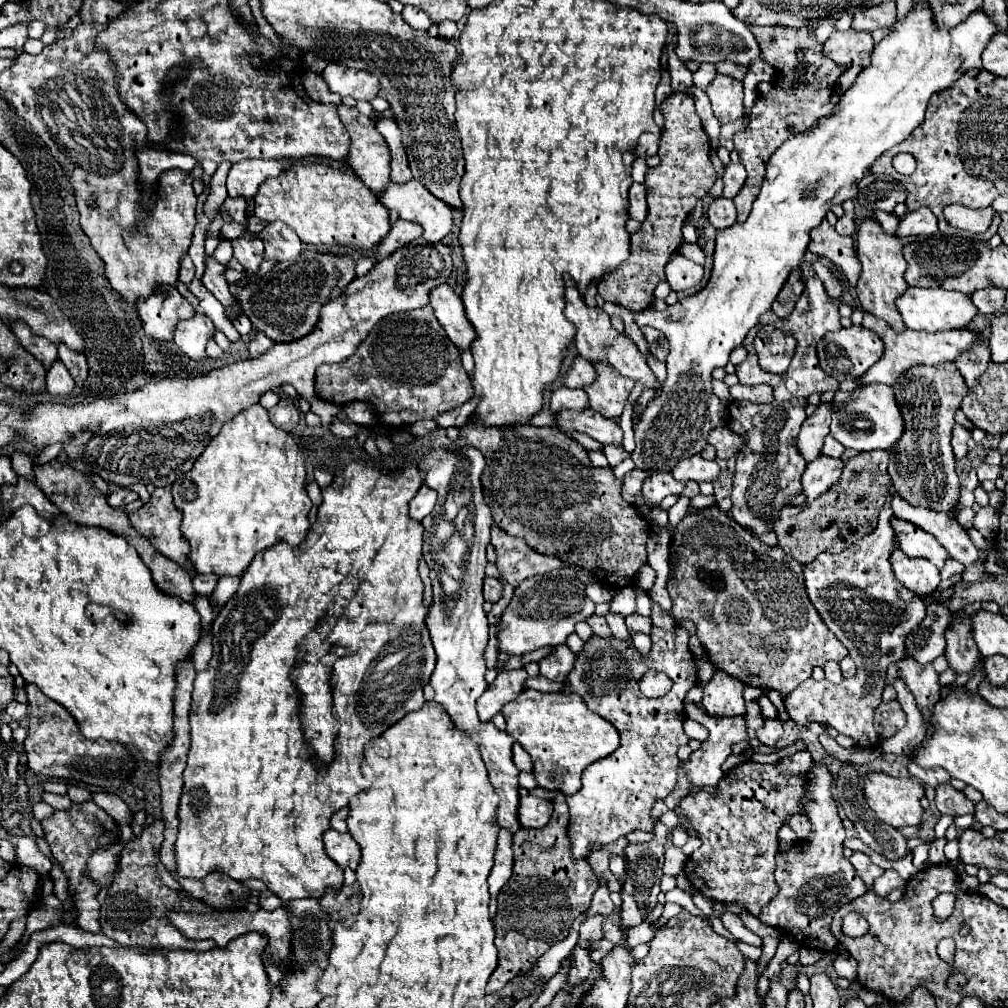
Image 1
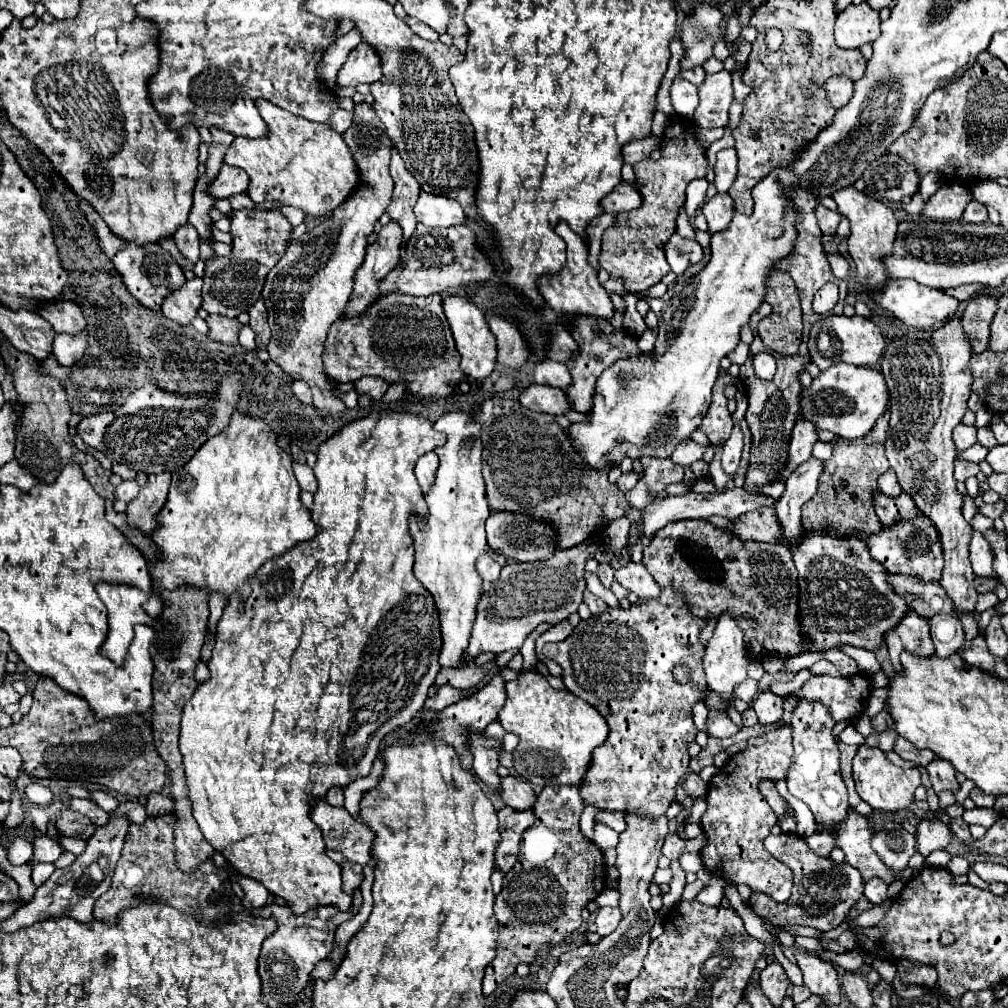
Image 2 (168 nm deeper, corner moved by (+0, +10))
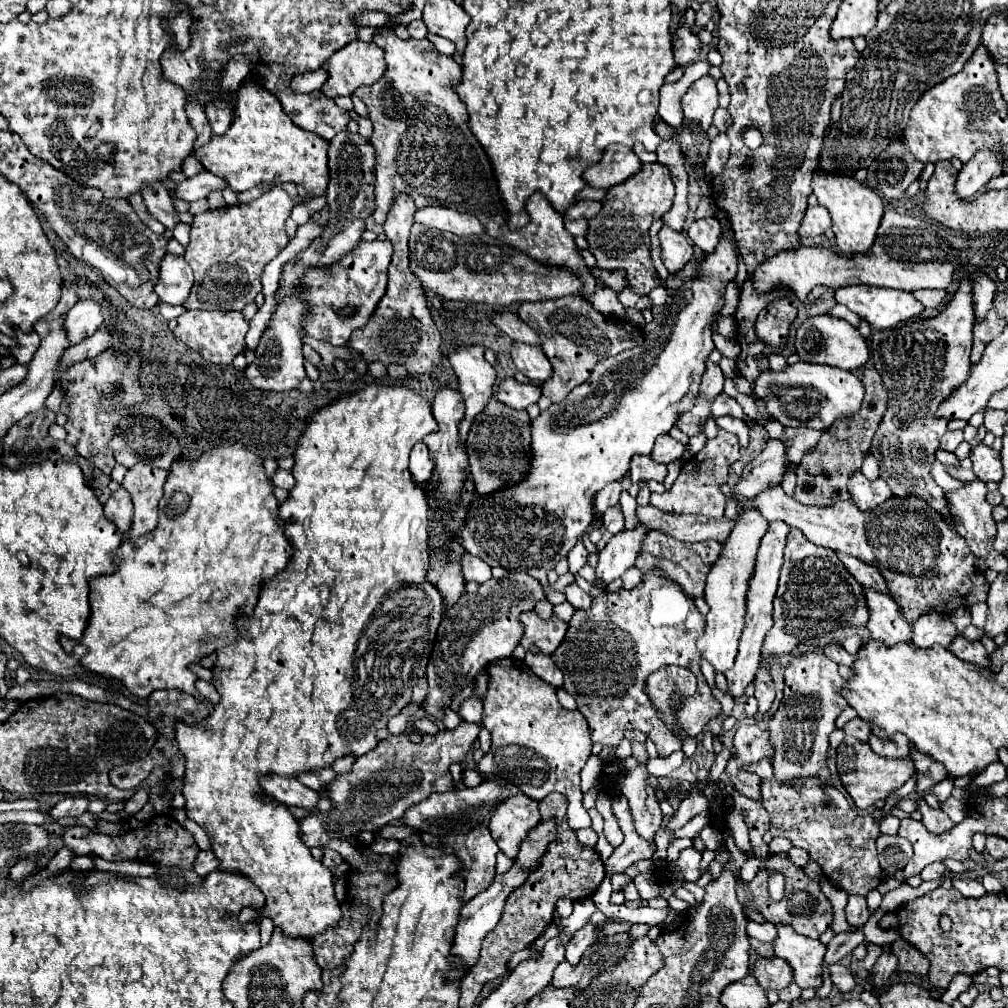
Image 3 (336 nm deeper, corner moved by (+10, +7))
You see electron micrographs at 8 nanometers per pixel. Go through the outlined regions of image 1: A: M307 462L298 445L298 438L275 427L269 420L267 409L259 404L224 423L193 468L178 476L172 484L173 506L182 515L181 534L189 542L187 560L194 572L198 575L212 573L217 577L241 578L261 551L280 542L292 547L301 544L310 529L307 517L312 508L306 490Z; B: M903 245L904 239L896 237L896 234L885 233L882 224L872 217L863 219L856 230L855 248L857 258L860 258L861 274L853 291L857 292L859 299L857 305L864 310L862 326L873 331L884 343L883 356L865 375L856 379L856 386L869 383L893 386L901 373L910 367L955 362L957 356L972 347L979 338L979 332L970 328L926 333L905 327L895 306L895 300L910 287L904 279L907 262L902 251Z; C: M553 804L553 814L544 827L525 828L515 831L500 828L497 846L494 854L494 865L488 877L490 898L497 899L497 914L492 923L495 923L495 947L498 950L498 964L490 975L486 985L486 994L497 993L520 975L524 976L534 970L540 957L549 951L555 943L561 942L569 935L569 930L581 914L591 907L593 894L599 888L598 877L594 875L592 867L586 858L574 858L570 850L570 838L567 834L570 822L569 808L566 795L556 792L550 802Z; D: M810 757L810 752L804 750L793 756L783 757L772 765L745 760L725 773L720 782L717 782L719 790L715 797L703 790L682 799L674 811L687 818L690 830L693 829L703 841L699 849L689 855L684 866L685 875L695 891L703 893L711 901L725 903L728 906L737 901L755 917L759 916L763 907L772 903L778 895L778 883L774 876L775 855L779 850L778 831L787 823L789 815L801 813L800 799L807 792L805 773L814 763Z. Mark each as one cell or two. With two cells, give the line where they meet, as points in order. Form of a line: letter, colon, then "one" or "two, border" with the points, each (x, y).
A: one
B: two, border (864, 312), (868, 311), (883, 318), (897, 330), (906, 328)
C: two, border (514, 834), (511, 846), (513, 854), (512, 873), (500, 888), (496, 897)
D: one

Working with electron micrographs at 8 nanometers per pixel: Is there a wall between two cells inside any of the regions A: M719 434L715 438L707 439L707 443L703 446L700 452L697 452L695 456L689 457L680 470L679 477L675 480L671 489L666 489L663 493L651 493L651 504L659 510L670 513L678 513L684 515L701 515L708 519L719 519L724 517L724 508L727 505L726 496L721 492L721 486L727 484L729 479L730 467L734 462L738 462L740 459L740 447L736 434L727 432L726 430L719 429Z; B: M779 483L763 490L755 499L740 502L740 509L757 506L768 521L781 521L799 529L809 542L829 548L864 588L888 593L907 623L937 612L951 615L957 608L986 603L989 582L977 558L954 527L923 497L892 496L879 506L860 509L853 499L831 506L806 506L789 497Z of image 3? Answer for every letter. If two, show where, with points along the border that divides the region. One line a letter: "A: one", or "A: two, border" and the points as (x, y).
A: one
B: two, border (837, 553), (848, 553), (862, 561), (871, 563), (886, 583), (888, 592)

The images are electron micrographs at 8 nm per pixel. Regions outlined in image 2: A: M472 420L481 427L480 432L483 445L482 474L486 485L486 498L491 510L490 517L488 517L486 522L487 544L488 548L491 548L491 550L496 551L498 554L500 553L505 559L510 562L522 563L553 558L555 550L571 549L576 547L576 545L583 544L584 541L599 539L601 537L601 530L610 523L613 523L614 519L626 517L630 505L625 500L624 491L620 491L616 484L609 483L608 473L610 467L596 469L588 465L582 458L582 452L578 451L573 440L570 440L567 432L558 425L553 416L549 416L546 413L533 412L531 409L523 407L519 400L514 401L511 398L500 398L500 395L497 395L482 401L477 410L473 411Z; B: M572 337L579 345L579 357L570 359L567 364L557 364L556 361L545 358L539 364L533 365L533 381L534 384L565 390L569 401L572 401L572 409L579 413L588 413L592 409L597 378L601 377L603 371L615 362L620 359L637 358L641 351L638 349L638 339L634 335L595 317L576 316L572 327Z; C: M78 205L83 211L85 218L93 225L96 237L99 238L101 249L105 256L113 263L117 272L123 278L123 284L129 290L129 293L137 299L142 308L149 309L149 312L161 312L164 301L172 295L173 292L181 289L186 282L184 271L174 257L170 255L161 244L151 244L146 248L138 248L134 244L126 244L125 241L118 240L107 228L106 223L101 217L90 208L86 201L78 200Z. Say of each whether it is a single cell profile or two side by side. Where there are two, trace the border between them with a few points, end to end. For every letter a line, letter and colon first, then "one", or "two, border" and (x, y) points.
A: two, border (491, 511), (516, 512), (540, 520), (554, 534), (556, 549)
B: two, border (566, 364), (572, 383), (563, 389)
C: one

